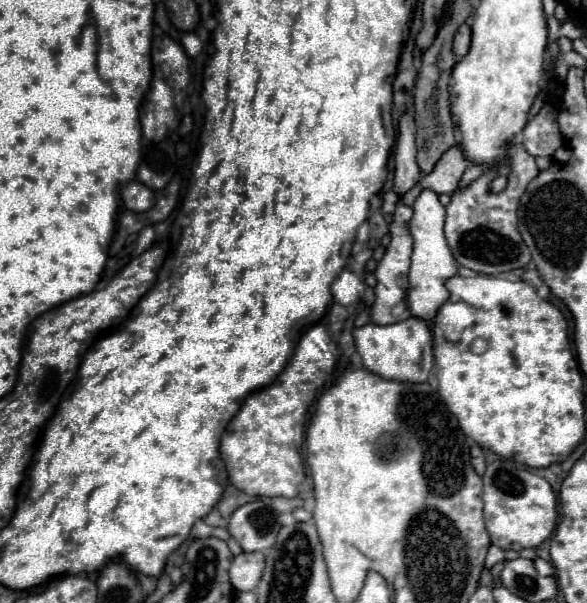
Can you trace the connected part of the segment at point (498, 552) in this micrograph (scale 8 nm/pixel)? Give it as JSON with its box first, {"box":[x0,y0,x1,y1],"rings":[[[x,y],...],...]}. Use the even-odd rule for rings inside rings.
{"box":[485,547,505,569],"rings":[[[489,547],[489,553],[487,553],[487,559],[485,559],[485,567],[491,569],[495,563],[503,561],[505,559],[505,551],[501,547]]]}

